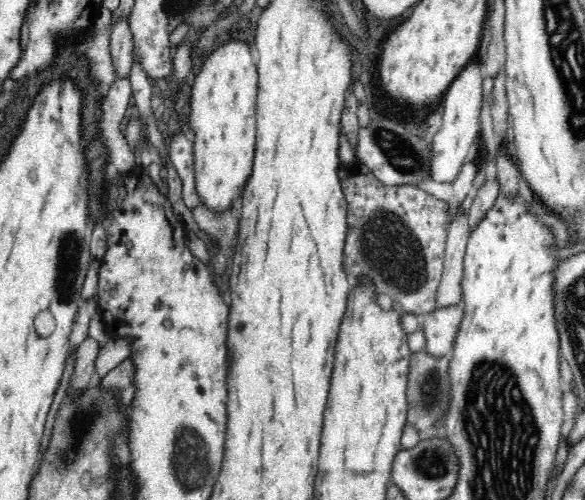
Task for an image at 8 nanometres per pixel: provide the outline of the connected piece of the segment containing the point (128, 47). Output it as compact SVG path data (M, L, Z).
M123 17L113 25L110 35L110 57L117 77L128 77L133 58L133 34L129 18Z

